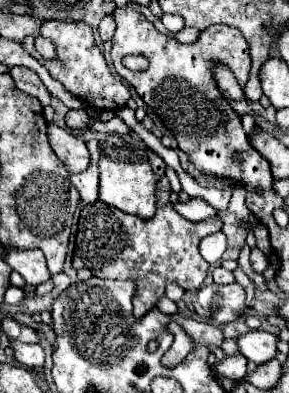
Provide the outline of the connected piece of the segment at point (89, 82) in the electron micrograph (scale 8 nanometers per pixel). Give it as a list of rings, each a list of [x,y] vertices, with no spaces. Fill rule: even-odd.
[[[45,22],[41,26],[41,36],[49,38],[55,44],[57,58],[45,60],[35,50],[35,38],[25,38],[21,46],[25,48],[25,52],[29,52],[35,60],[39,60],[39,64],[43,64],[49,70],[49,74],[55,80],[59,80],[67,92],[71,92],[75,98],[83,100],[89,108],[95,108],[99,112],[117,110],[127,104],[127,100],[131,98],[129,88],[125,86],[125,82],[121,78],[117,78],[109,72],[105,58],[101,54],[101,48],[95,44],[91,26],[87,26],[85,22]]]

